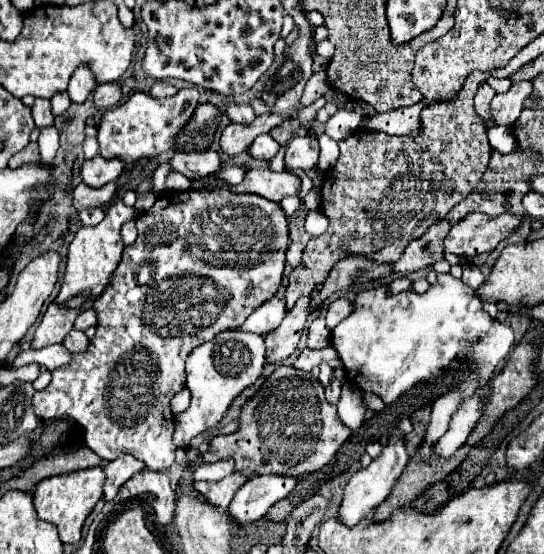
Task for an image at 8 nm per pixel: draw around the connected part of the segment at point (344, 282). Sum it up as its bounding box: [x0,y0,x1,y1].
[311,255,393,309]

